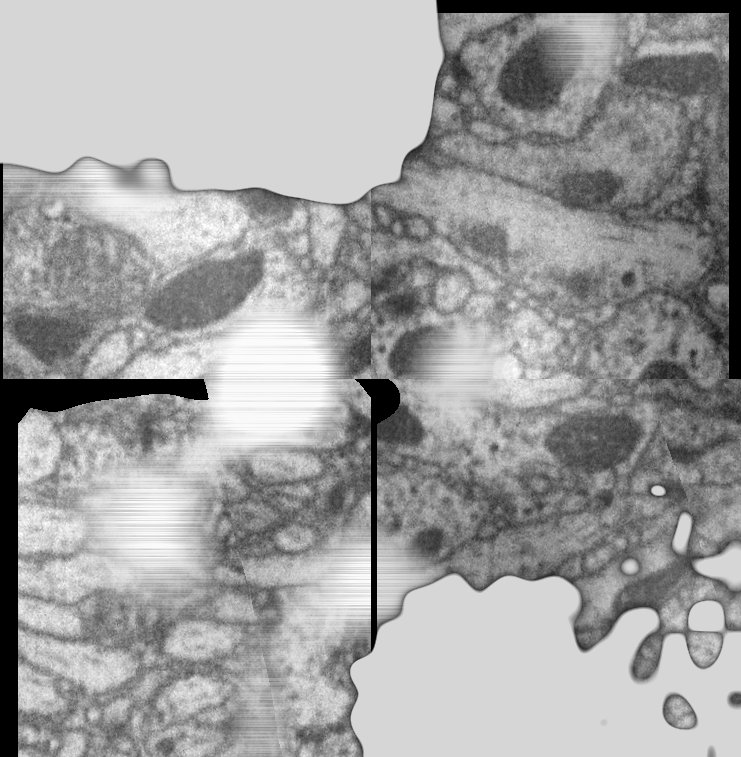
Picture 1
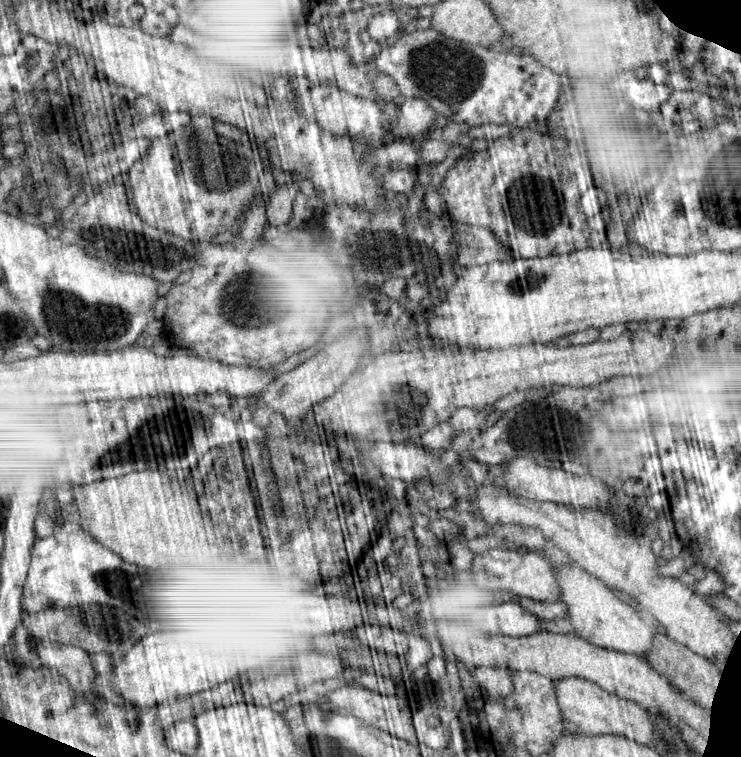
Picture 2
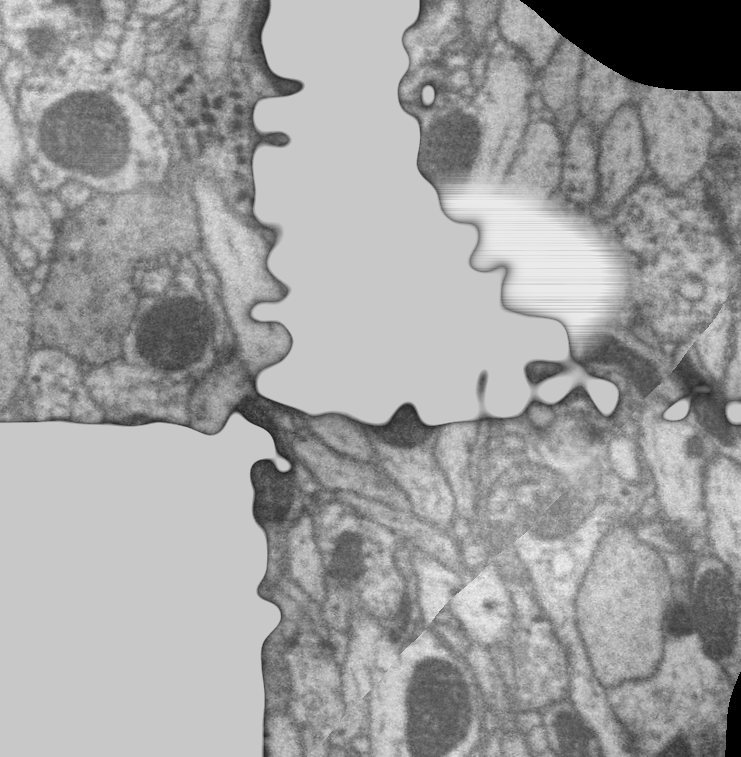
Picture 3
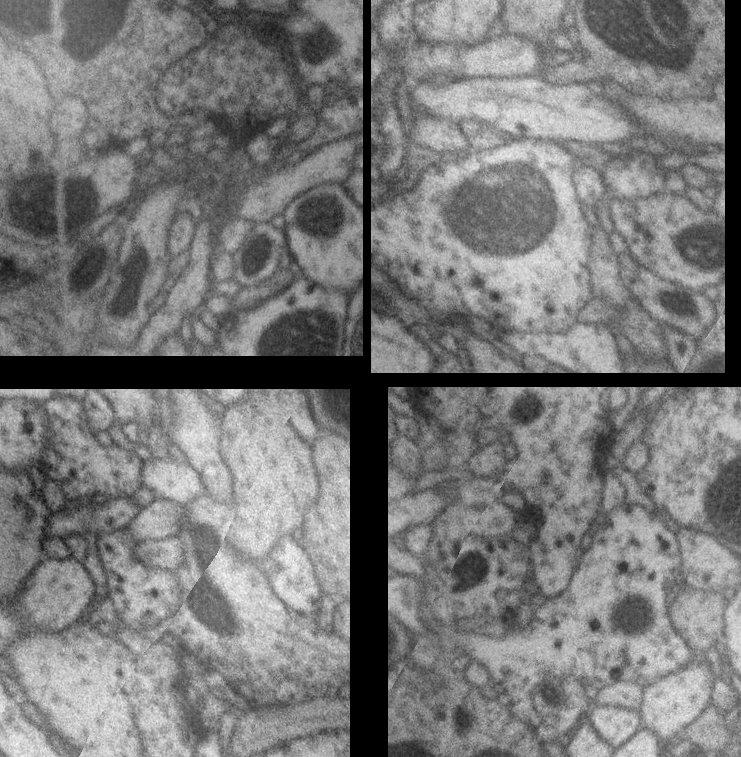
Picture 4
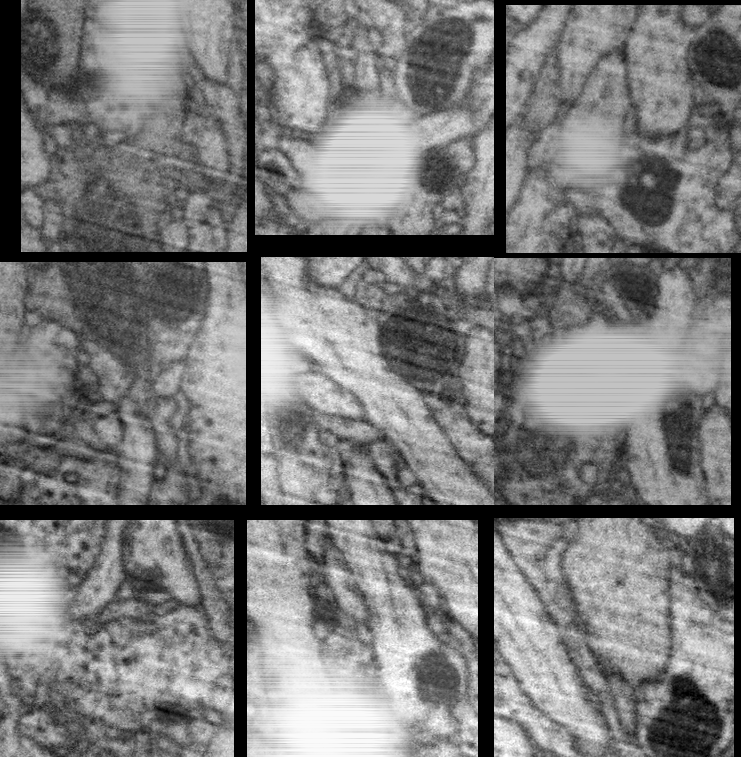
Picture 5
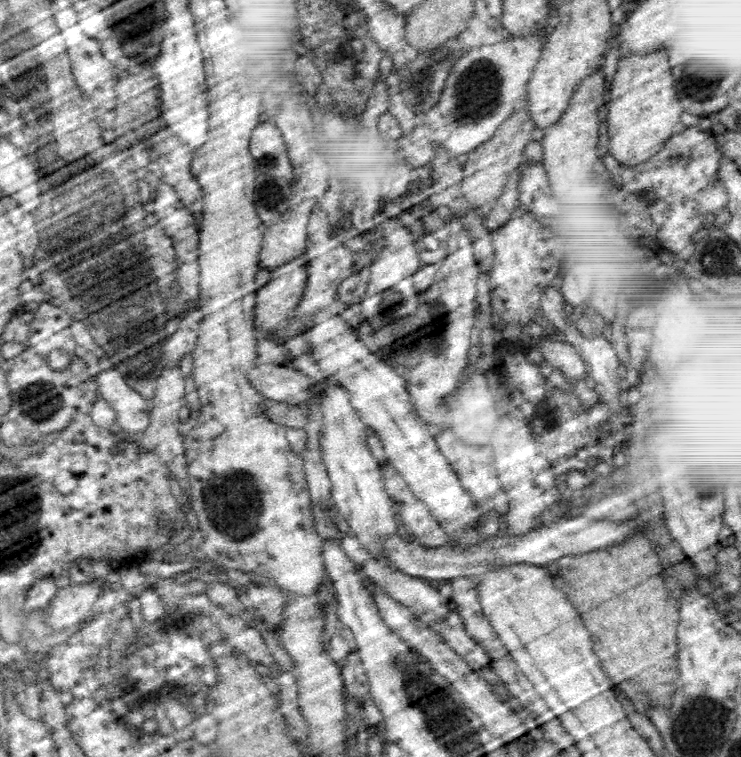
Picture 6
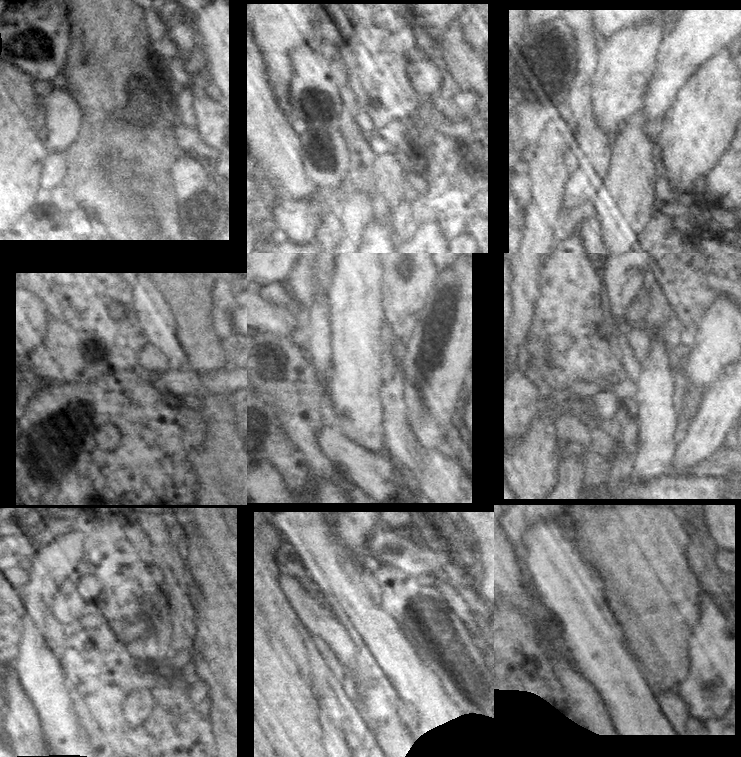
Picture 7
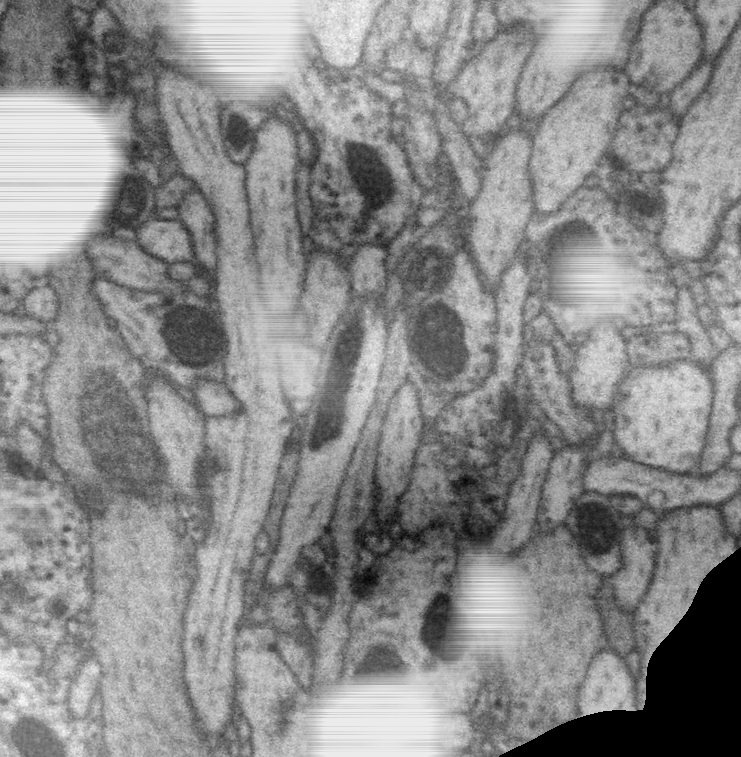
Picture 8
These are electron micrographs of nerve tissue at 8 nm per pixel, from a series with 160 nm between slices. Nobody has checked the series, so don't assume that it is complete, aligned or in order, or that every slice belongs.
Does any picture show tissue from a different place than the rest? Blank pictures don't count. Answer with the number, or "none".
4

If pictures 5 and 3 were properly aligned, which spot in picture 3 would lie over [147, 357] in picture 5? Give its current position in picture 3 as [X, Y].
[140, 394]

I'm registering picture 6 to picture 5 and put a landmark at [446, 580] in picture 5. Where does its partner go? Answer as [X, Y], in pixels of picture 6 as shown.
[463, 565]

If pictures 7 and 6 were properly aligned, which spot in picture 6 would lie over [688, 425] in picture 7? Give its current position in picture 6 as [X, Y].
[645, 463]

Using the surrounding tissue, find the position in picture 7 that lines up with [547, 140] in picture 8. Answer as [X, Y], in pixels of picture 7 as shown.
[657, 170]

